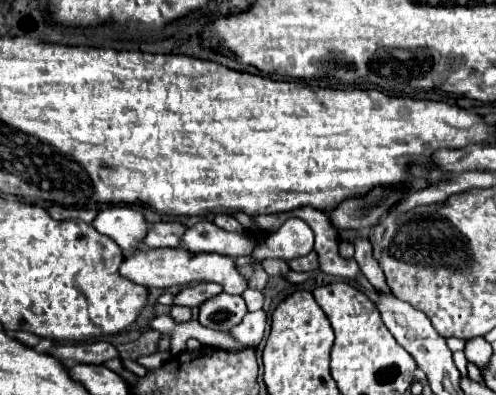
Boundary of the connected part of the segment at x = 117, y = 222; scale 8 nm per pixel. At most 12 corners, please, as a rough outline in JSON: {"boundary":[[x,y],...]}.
{"boundary":[[123,205],[101,209],[93,225],[125,257],[143,247],[149,223]]}

